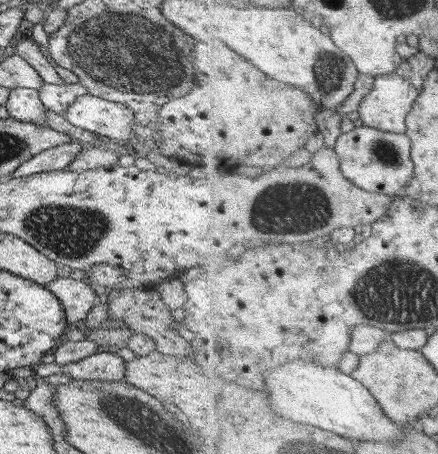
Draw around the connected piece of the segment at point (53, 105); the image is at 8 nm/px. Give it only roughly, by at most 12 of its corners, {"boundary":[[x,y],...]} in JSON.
{"boundary":[[42,82],[37,90],[45,110],[65,114],[80,94],[80,84]]}

